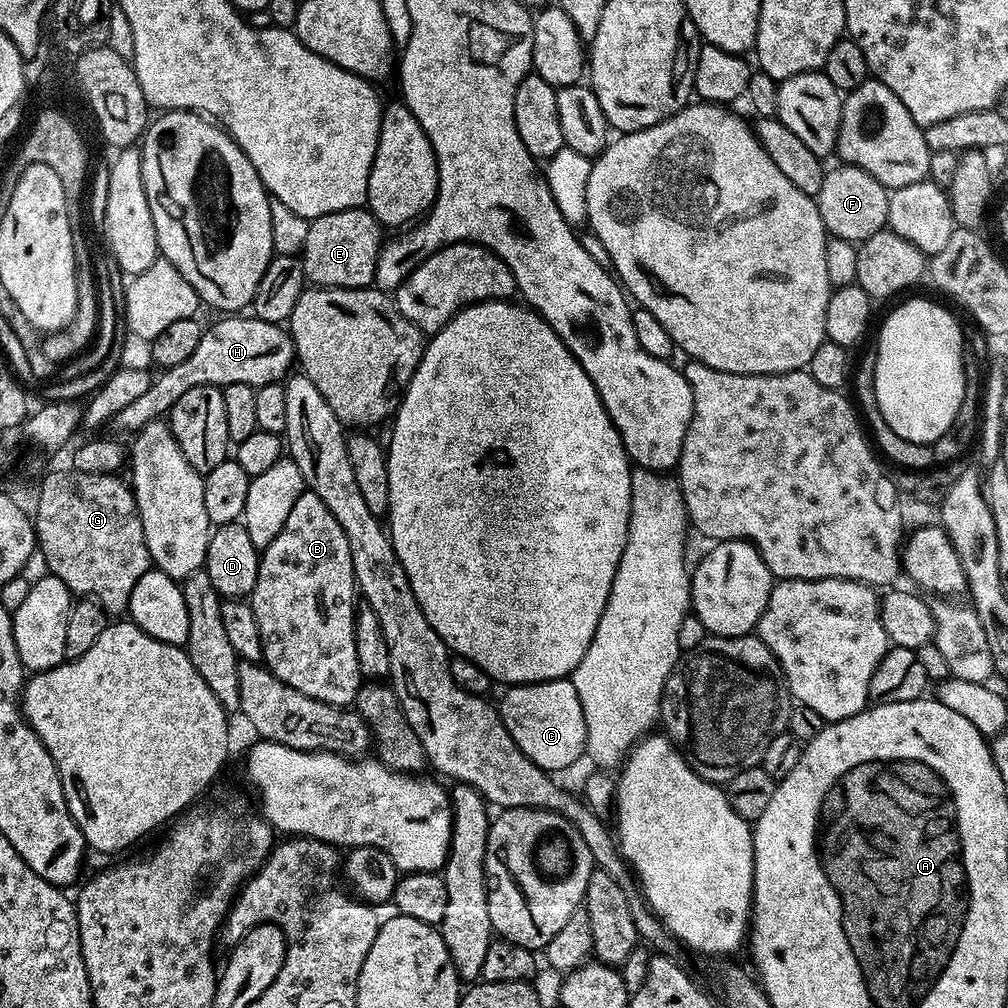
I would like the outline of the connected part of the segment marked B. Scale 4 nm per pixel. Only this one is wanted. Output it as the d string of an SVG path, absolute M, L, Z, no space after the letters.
M305 490L294 502L294 510L290 510L290 518L286 518L286 526L282 526L282 534L270 542L268 548L263 549L260 557L260 569L258 570L258 582L254 586L250 603L254 610L254 618L258 618L258 634L262 634L262 650L264 651L263 663L286 686L294 686L294 690L302 690L310 698L318 698L318 702L336 704L340 708L346 708L356 703L356 695L362 683L362 677L358 670L358 646L356 645L356 610L358 607L358 589L356 575L350 558L350 542L346 542L346 534L342 526L338 526L338 518L326 510L326 502L318 498L318 494Z

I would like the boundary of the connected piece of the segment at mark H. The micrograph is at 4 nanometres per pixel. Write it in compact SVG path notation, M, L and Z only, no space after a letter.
M254 314L225 315L217 324L209 328L207 325L203 329L194 354L190 354L186 362L163 369L159 373L161 376L157 375L135 402L130 402L130 406L122 406L114 418L114 424L127 434L135 434L151 420L167 417L174 402L178 402L178 398L182 398L182 394L194 386L248 384L258 389L264 384L283 381L289 375L288 367L293 367L293 364L292 338L281 325L260 320Z

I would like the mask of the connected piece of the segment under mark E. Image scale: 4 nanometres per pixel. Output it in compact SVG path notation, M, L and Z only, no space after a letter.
M367 207L338 210L309 223L302 259L304 278L318 288L366 288L376 279L380 245L386 239L385 229Z

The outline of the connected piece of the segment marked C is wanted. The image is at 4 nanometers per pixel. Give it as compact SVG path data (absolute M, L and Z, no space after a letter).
M571 679L547 680L537 684L514 684L498 700L498 711L510 738L543 772L557 774L576 764L585 755L586 714L582 714L582 702L578 702L578 690Z

